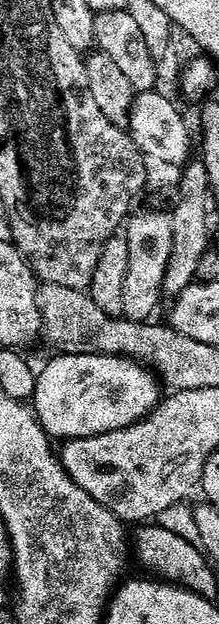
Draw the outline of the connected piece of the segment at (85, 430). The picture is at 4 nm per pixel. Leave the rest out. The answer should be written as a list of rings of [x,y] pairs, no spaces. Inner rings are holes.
[[[64,353],[54,357],[58,358],[52,359],[47,364],[46,371],[38,374],[38,386],[34,389],[32,399],[32,409],[51,439],[91,438],[128,428],[147,418],[159,402],[163,401],[163,387],[159,379],[143,363],[136,362],[133,358],[117,358],[111,354]]]

